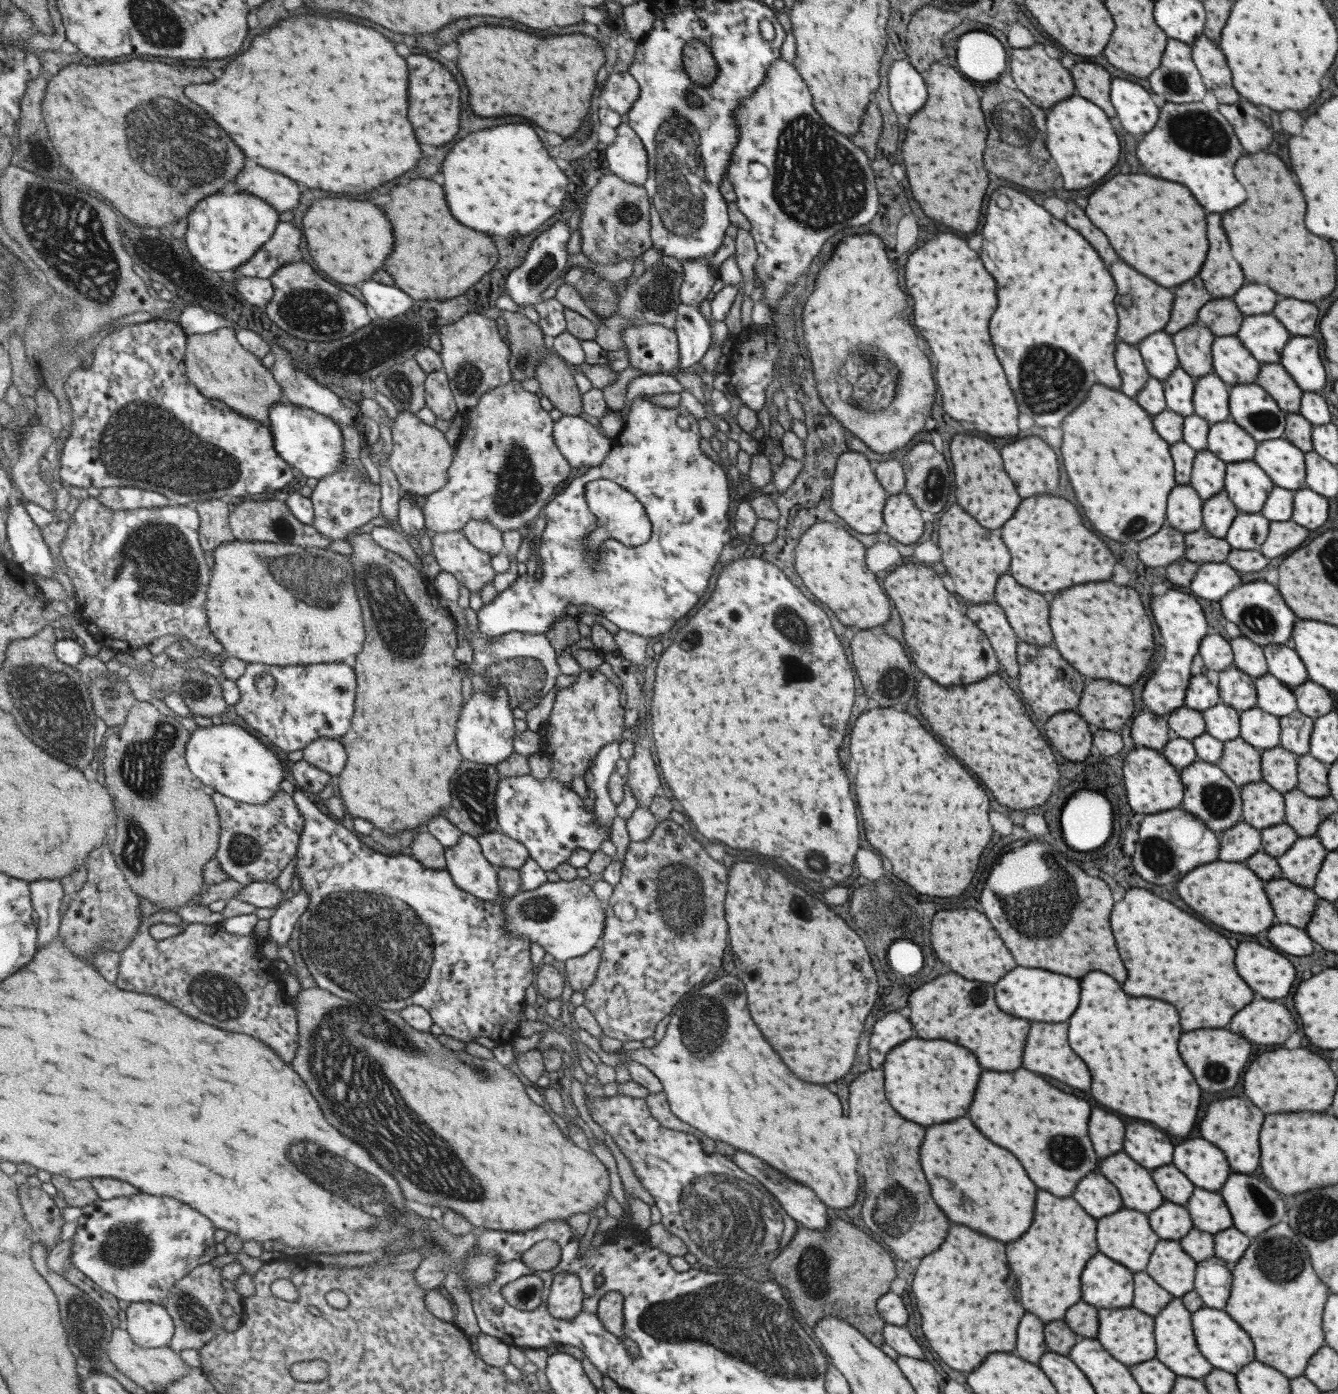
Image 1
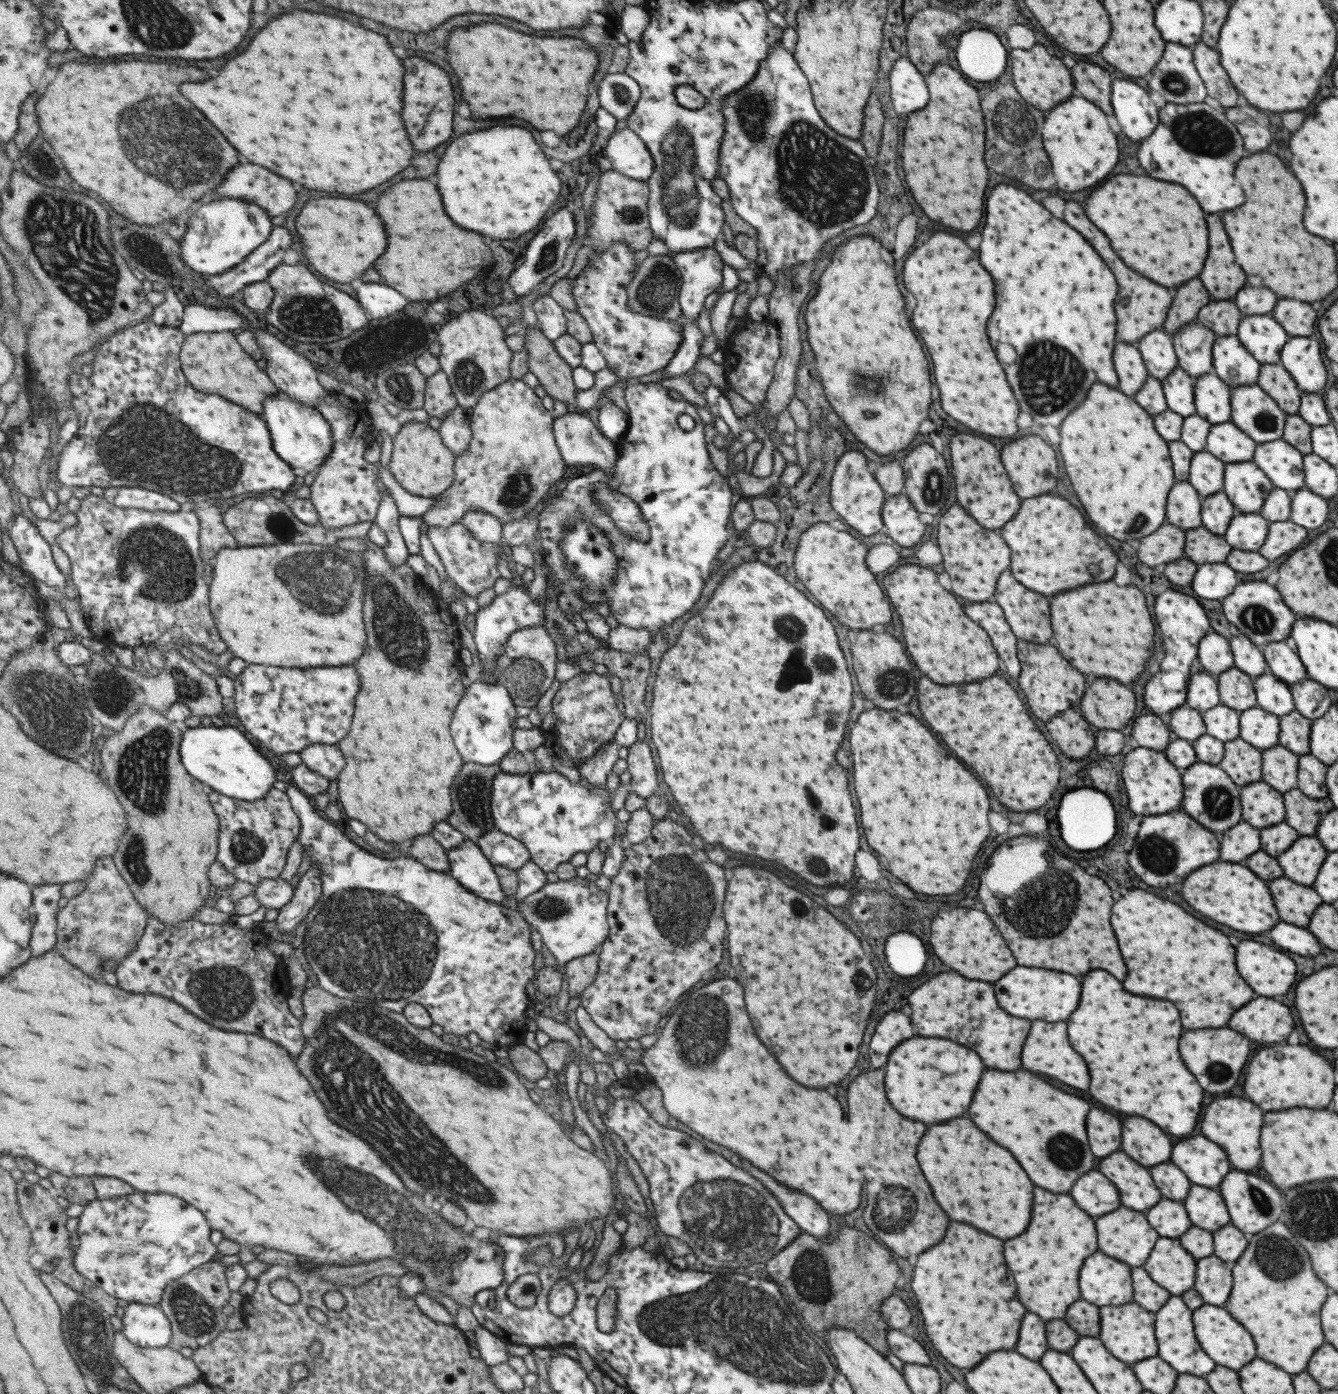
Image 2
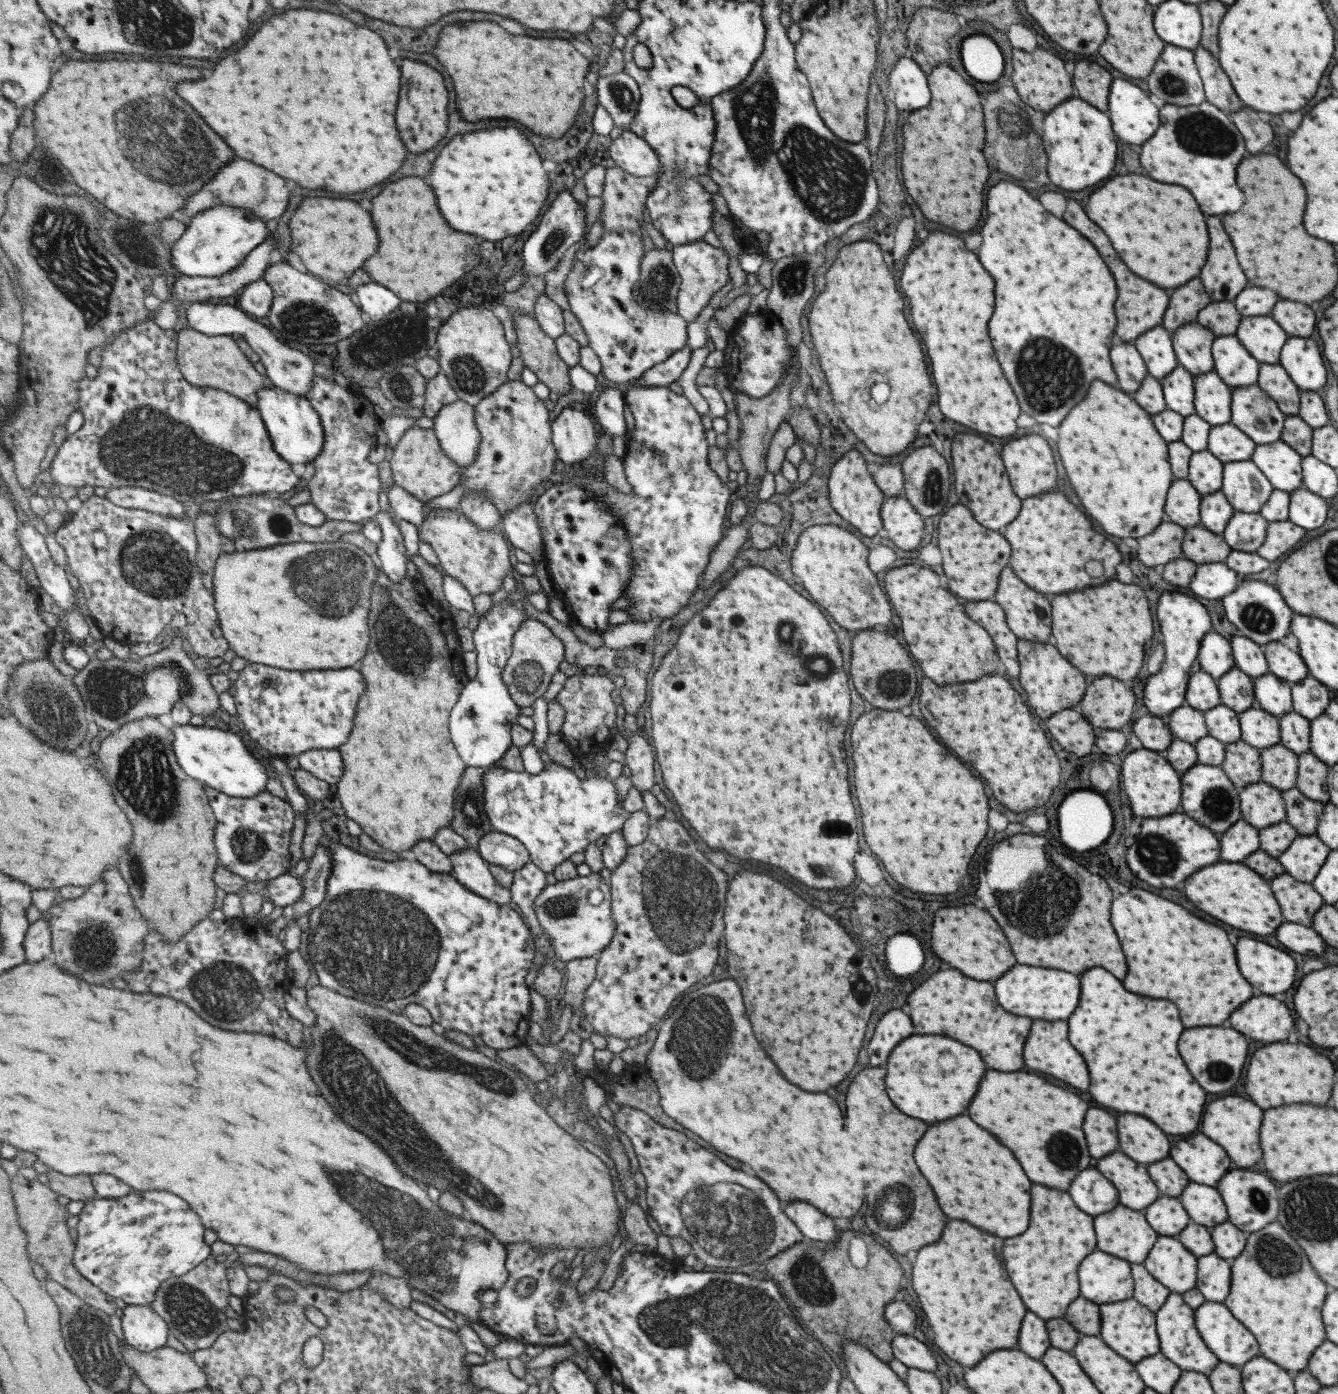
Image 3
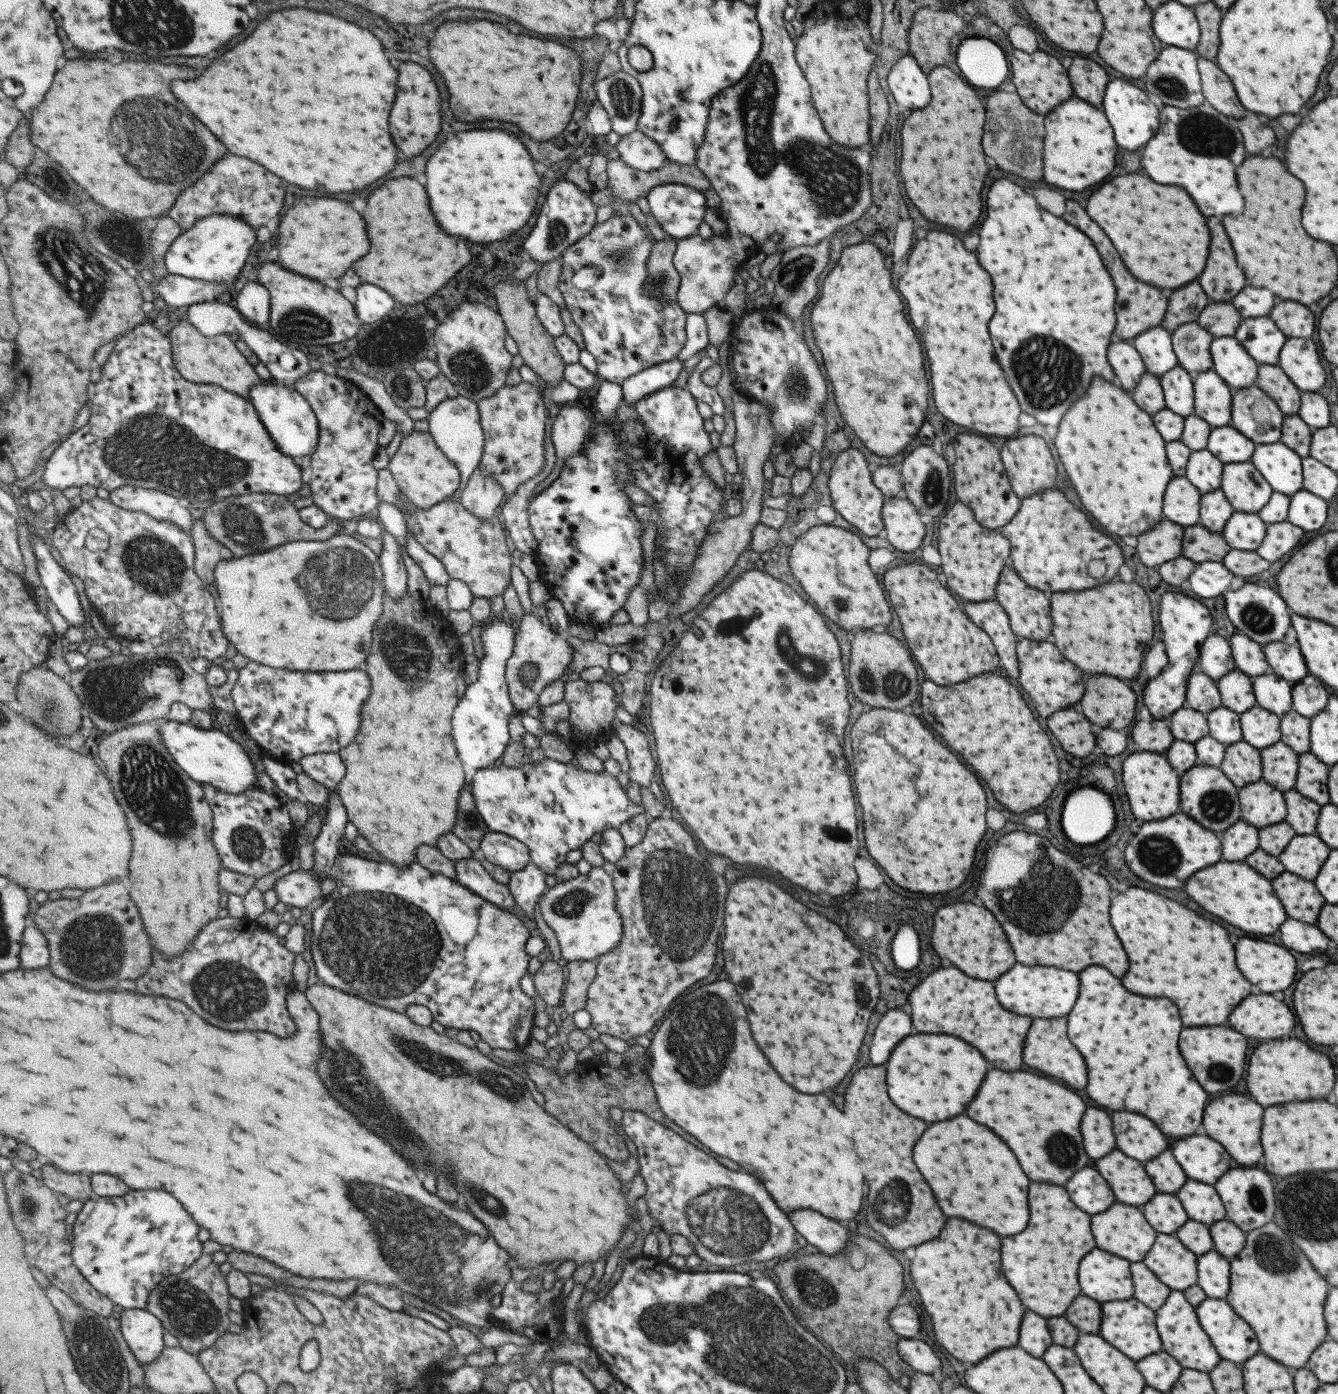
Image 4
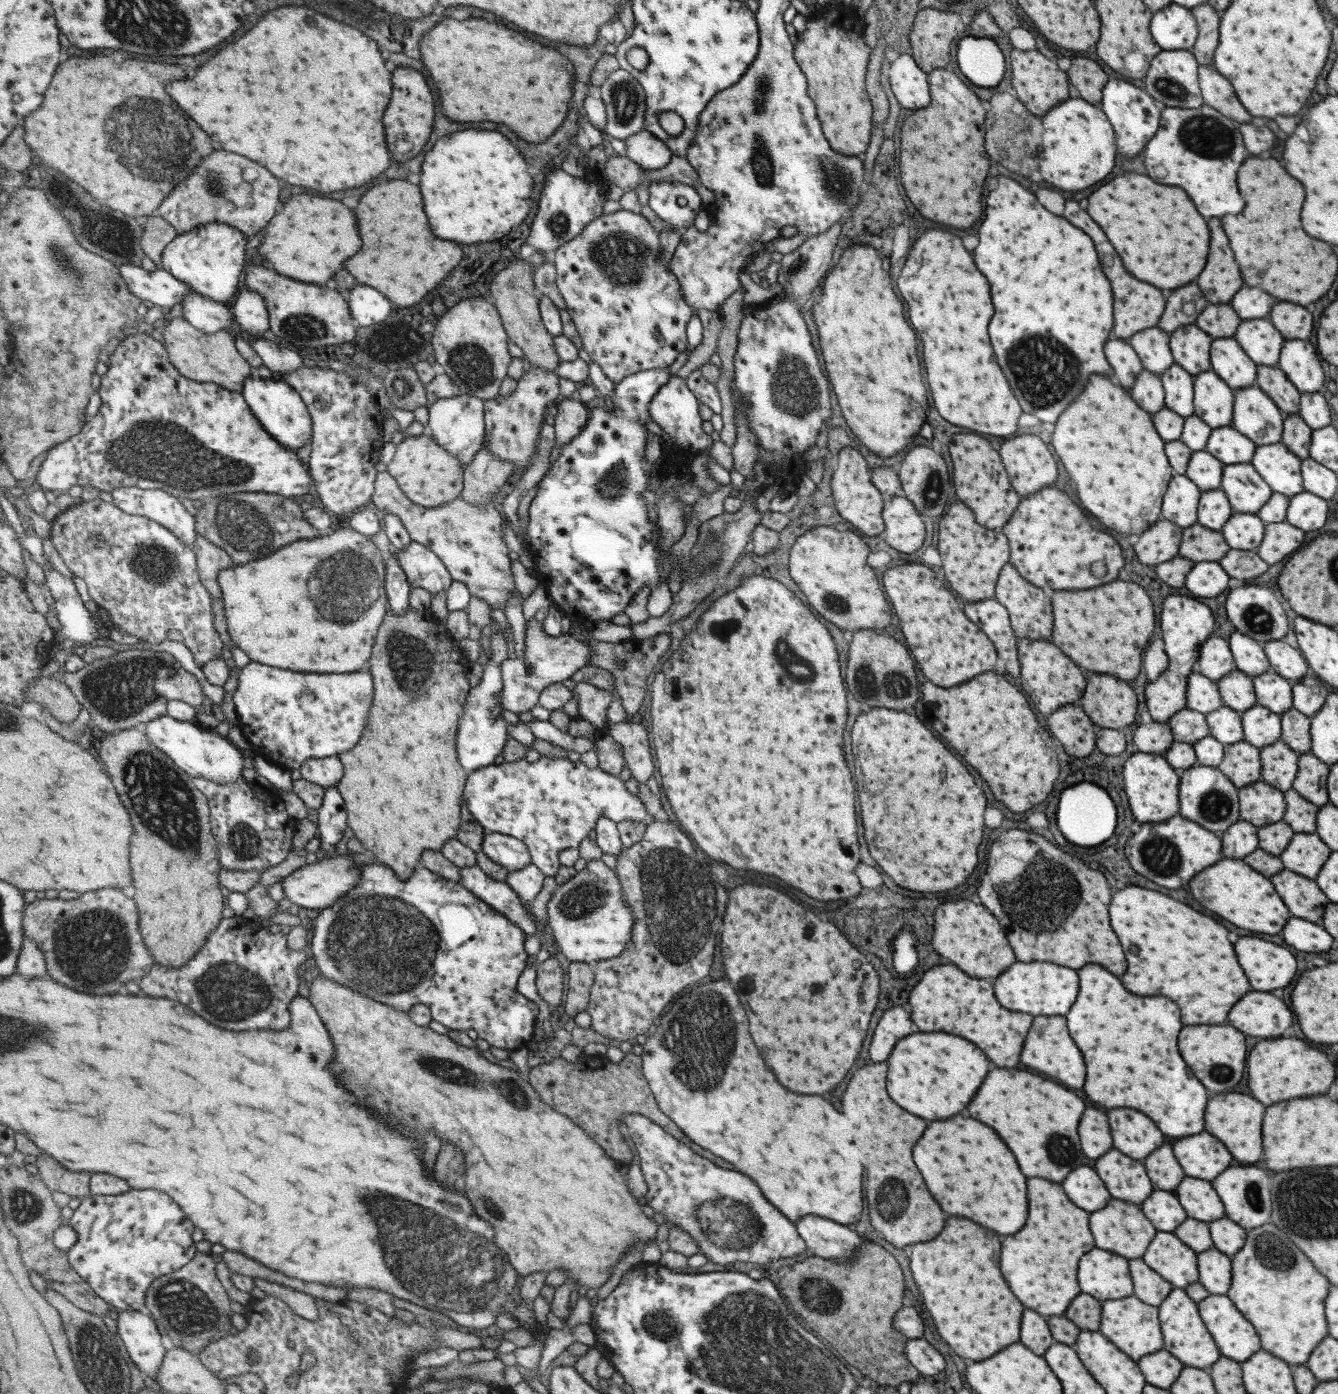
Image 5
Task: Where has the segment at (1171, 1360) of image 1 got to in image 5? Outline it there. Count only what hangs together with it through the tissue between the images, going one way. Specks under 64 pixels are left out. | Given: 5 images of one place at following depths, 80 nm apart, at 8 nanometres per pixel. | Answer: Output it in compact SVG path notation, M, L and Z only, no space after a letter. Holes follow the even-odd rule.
M1172 1287L1169 1294L1158 1304L1159 1328L1163 1334L1163 1348L1181 1360L1185 1366L1205 1370L1219 1358L1219 1350L1198 1315L1196 1303L1185 1294L1184 1289Z

